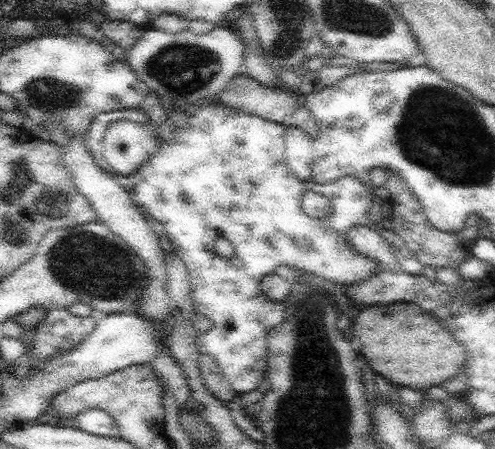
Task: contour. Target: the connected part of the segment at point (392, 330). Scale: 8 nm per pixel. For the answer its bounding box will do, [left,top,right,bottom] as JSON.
[352,302,467,391]

